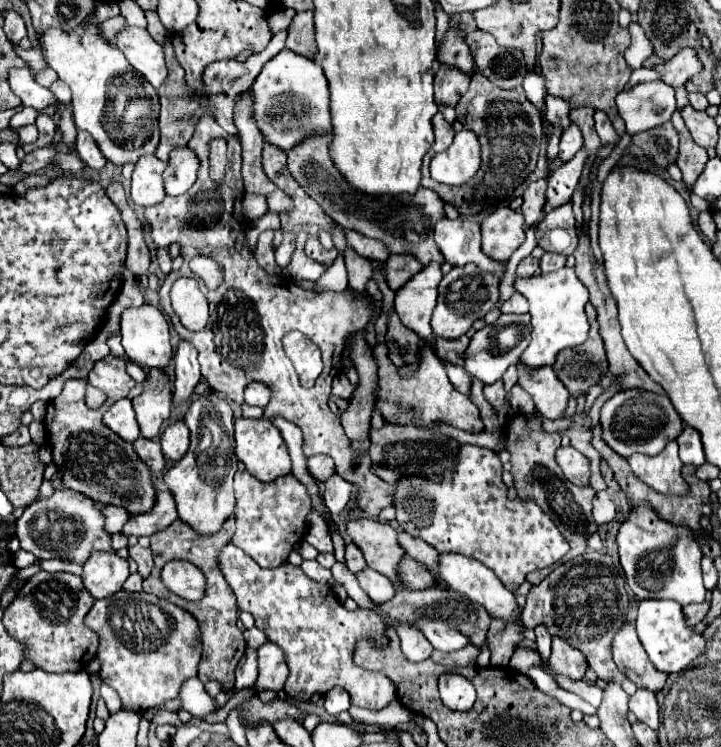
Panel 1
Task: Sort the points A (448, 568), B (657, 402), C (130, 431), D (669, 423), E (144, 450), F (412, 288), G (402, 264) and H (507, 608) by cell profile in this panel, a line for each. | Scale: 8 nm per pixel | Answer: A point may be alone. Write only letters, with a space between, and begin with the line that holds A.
A H
B D
C
E
F
G

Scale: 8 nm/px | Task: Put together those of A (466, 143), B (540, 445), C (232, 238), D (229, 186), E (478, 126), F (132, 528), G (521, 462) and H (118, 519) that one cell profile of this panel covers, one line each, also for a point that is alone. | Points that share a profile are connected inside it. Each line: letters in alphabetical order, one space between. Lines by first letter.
A
B G
C D
E
F
H

